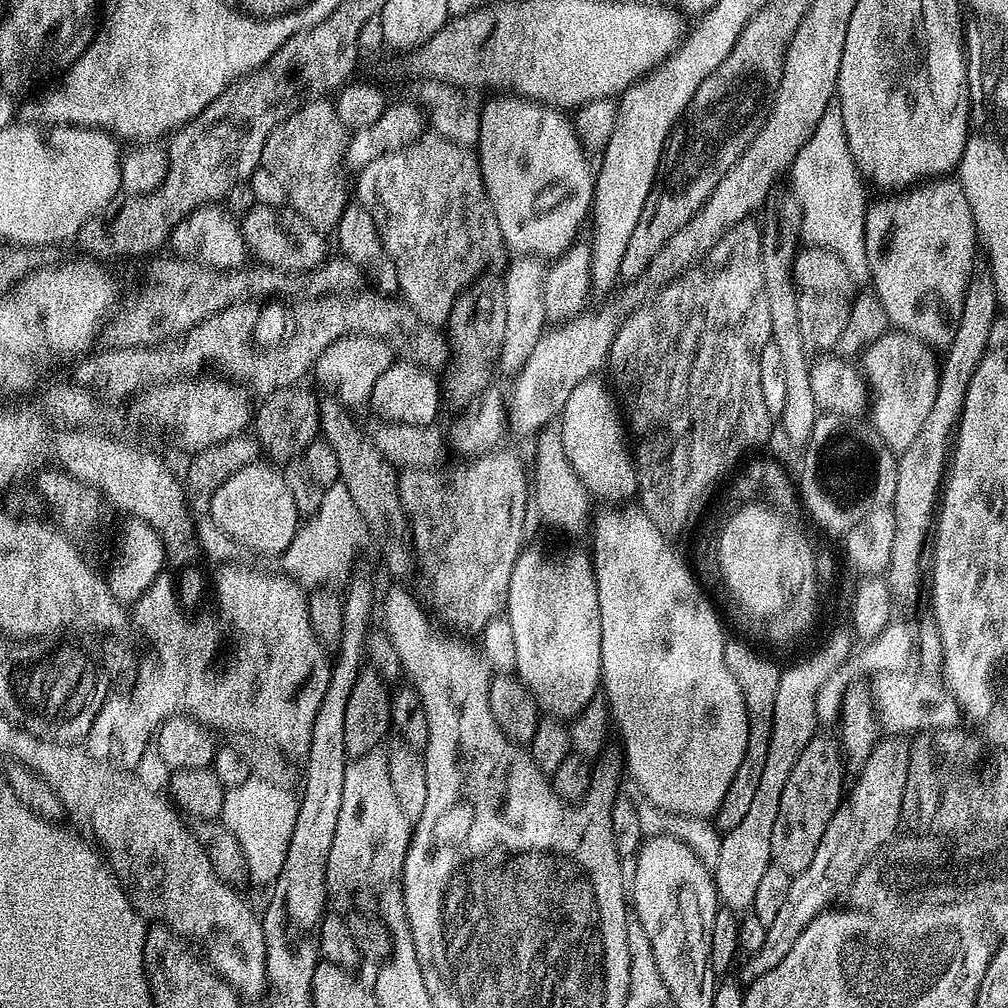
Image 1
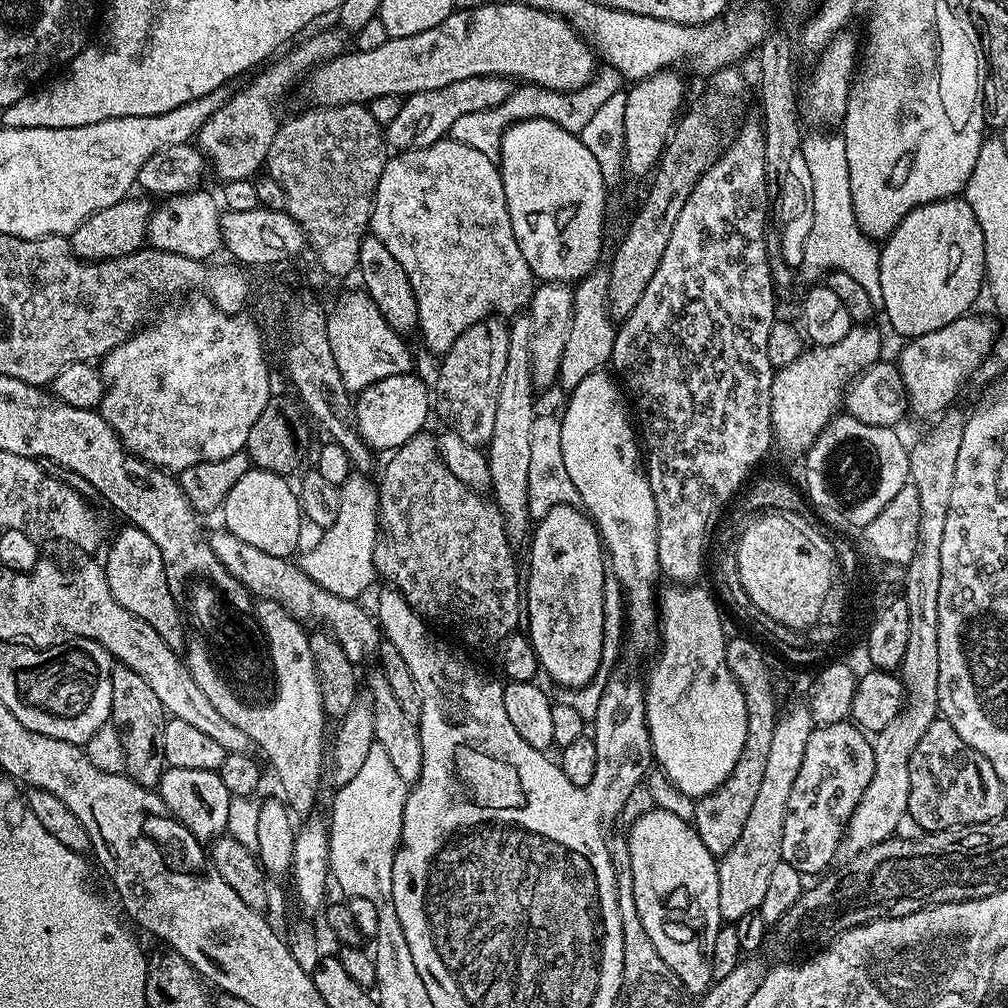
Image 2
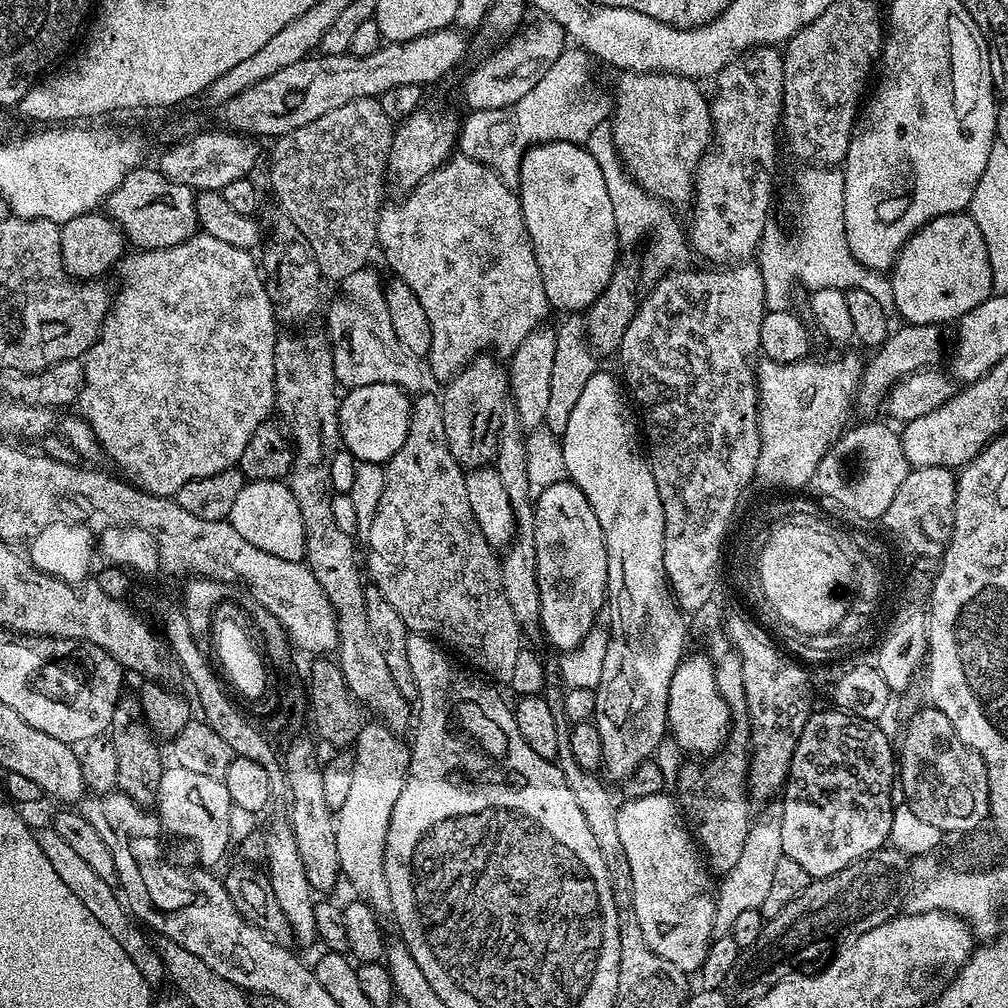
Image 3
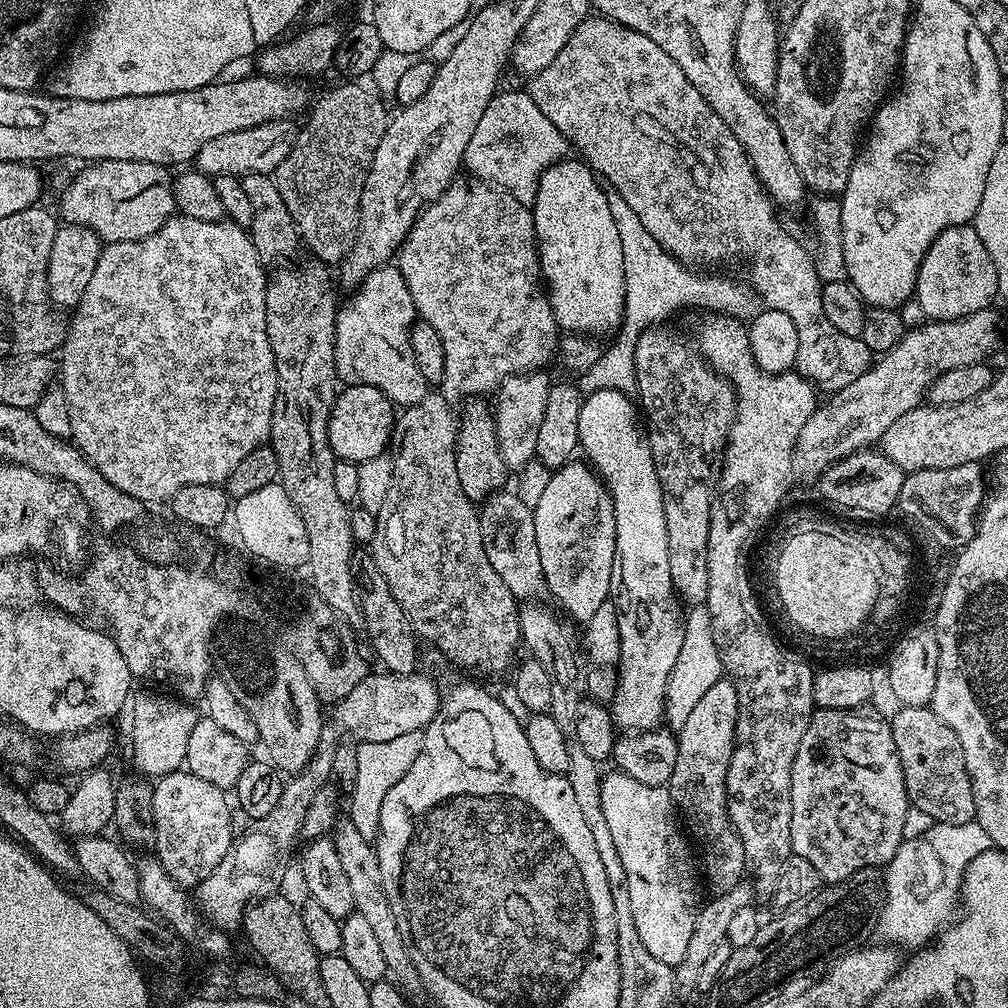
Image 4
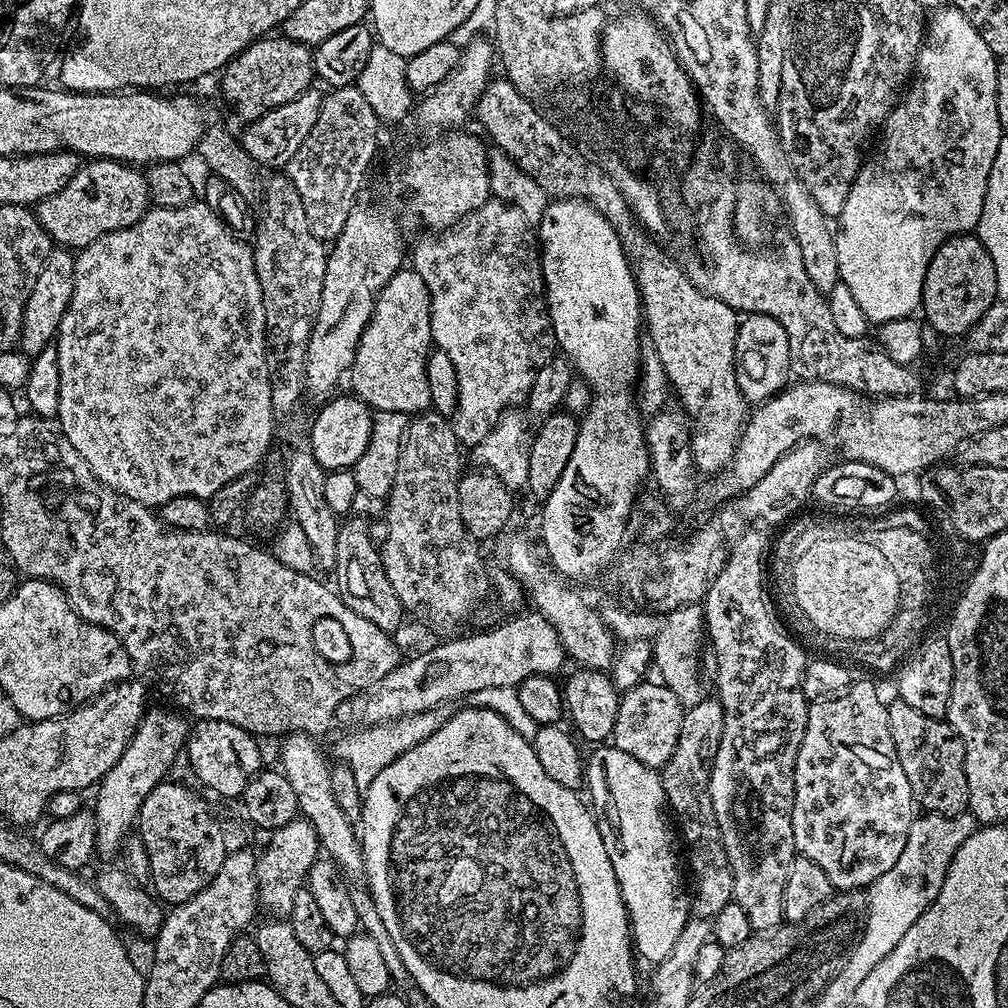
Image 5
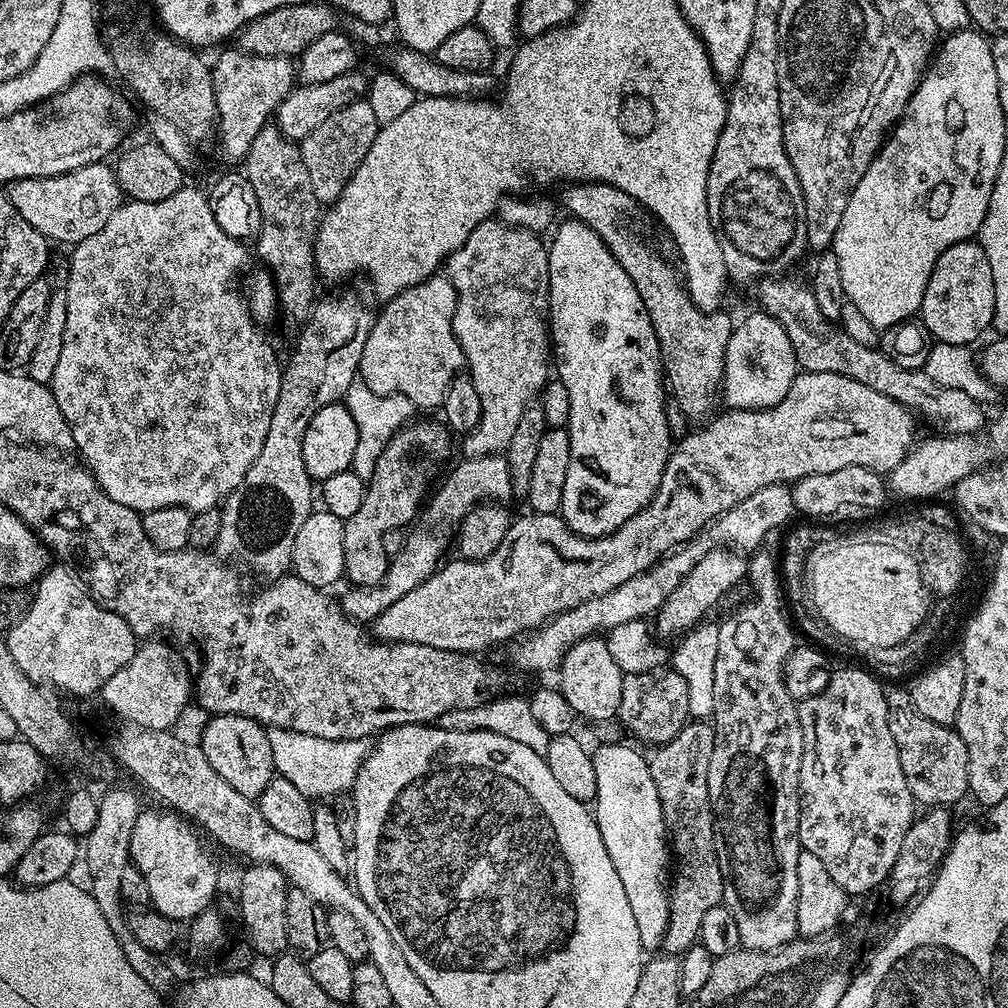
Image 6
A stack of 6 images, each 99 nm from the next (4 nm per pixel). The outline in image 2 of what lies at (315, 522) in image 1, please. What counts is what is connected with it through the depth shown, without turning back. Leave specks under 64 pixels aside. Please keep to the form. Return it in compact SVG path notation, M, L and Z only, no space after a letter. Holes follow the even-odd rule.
M353 474L346 478L346 482L339 485L340 505L336 508L333 524L323 529L322 537L304 557L298 560L299 568L313 580L318 586L330 590L338 598L359 601L360 595L378 580L376 563L374 562L374 546L378 535L378 513L380 510L380 498L375 483L368 481L364 474Z

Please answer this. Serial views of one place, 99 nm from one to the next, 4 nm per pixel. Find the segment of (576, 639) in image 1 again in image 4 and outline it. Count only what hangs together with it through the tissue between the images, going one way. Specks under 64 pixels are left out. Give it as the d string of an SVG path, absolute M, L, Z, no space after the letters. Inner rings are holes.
M569 462L562 467L555 469L551 473L546 490L543 491L542 498L539 499L536 508L533 508L534 514L534 538L538 538L538 558L542 558L542 574L544 575L544 583L547 591L552 592L552 596L558 603L564 607L563 615L565 617L573 616L579 622L586 622L590 618L594 618L594 610L598 610L598 606L609 603L609 592L611 590L611 567L614 566L615 554L615 510L614 502L611 500L611 494L608 492L607 486L603 480L587 463L576 464L577 462Z

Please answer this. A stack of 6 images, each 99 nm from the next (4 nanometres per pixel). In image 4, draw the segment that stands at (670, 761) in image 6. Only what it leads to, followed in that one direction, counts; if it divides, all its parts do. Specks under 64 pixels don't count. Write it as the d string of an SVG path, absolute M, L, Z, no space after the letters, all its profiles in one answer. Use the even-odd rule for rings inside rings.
M721 678L695 703L694 710L679 730L676 736L678 759L674 762L674 774L670 774L666 785L691 843L698 849L703 879L705 876L716 887L717 893L738 886L746 876L742 838L730 822L726 790L726 770L730 768L736 745L737 722L738 690L731 679Z

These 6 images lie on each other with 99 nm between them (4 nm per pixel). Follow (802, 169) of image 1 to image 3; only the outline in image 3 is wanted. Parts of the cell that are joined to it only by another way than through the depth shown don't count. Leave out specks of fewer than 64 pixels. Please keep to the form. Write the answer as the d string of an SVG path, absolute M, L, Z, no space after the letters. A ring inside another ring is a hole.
M808 166L796 180L800 191L800 237L792 249L784 248L784 236L775 230L764 233L758 249L758 263L764 283L764 307L767 311L789 310L788 291L795 284L808 288L809 293L818 290L842 290L849 288L866 290L882 305L888 317L897 315L892 297L892 282L887 275L870 270L850 254L850 242L846 242L846 198L844 174L839 167L821 168Z

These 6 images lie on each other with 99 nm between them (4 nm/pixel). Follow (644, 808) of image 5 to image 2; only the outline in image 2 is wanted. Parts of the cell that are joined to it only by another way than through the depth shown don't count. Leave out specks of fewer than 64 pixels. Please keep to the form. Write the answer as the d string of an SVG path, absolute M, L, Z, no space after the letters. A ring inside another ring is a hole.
M653 806L642 818L638 818L627 829L630 846L630 866L634 870L634 906L638 906L638 918L650 934L650 942L662 954L662 962L679 978L681 986L689 997L699 998L712 987L712 955L714 938L722 927L718 906L718 863L717 857L706 850L695 827L688 824L671 807Z

